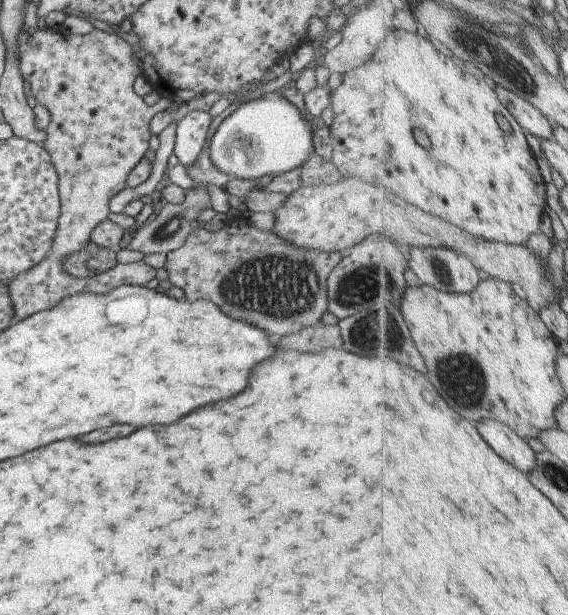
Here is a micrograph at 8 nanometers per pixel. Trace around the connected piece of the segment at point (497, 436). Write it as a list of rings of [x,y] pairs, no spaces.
[[[498,420],[482,422],[478,424],[478,430],[506,458],[508,462],[514,462],[524,472],[531,472],[538,466],[538,450],[534,450],[534,442],[530,438],[524,438],[517,433],[511,426]]]

